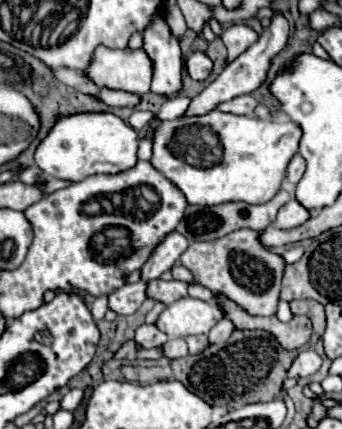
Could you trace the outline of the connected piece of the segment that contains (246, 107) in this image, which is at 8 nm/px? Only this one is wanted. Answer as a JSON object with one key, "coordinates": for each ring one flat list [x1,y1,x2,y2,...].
{"coordinates":[[237,96,235,100,229,100,229,102,223,102,219,104,219,110,221,112,229,112,229,114,243,114,243,116,251,116,253,110,257,106,257,100,253,96]]}

